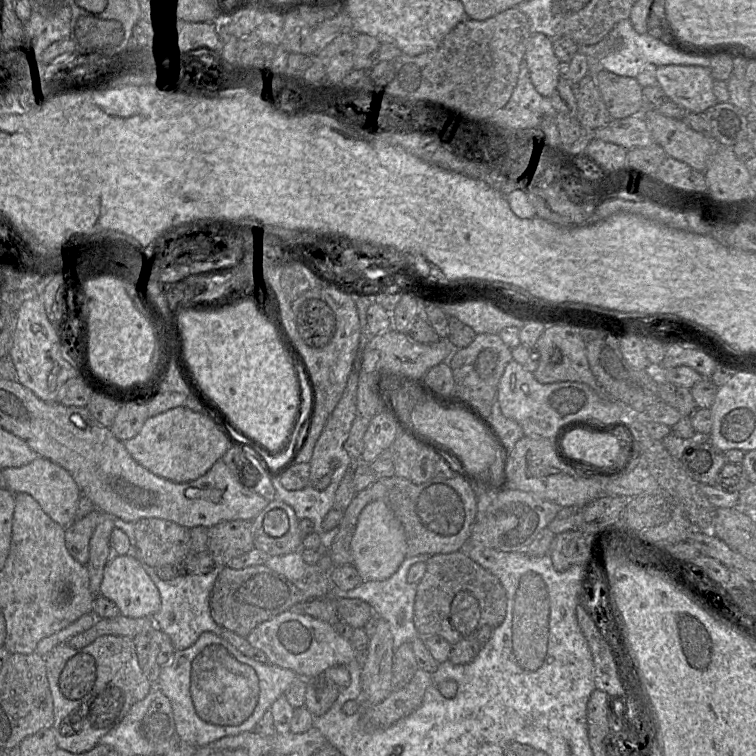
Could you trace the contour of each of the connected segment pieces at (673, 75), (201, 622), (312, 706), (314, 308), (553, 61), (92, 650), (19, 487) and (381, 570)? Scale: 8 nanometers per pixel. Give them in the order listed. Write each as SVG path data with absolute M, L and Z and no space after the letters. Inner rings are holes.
M665 65L656 71L657 84L669 101L688 112L704 113L716 105L710 68L696 65Z
M142 563L142 566L158 588L161 597L161 607L151 618L156 627L170 637L176 651L182 651L192 646L204 632L212 632L222 637L221 627L211 616L209 598L214 582L223 567L216 566L211 572L204 575L186 574L171 580L162 580L155 568L146 563Z
M320 673L306 679L305 707L314 717L325 714L334 704L341 688L326 674Z
M309 299L299 309L297 331L310 347L326 346L336 330L335 316L331 308L320 299Z
M532 33L527 43L524 59L535 89L550 97L559 80L559 64L553 49L553 39L542 33Z
M103 635L88 646L74 648L64 642L45 656L46 674L54 703L53 731L59 749L74 754L92 750L100 739L115 729L134 704L144 699L153 687L140 666L131 637Z
M38 457L22 467L2 470L7 481L7 489L14 494L27 493L41 506L43 511L62 527L67 528L77 520L77 508L82 494L71 474L52 461Z
M376 500L361 511L350 543L353 566L362 581L381 581L391 577L407 557L404 529L393 511L381 500Z

